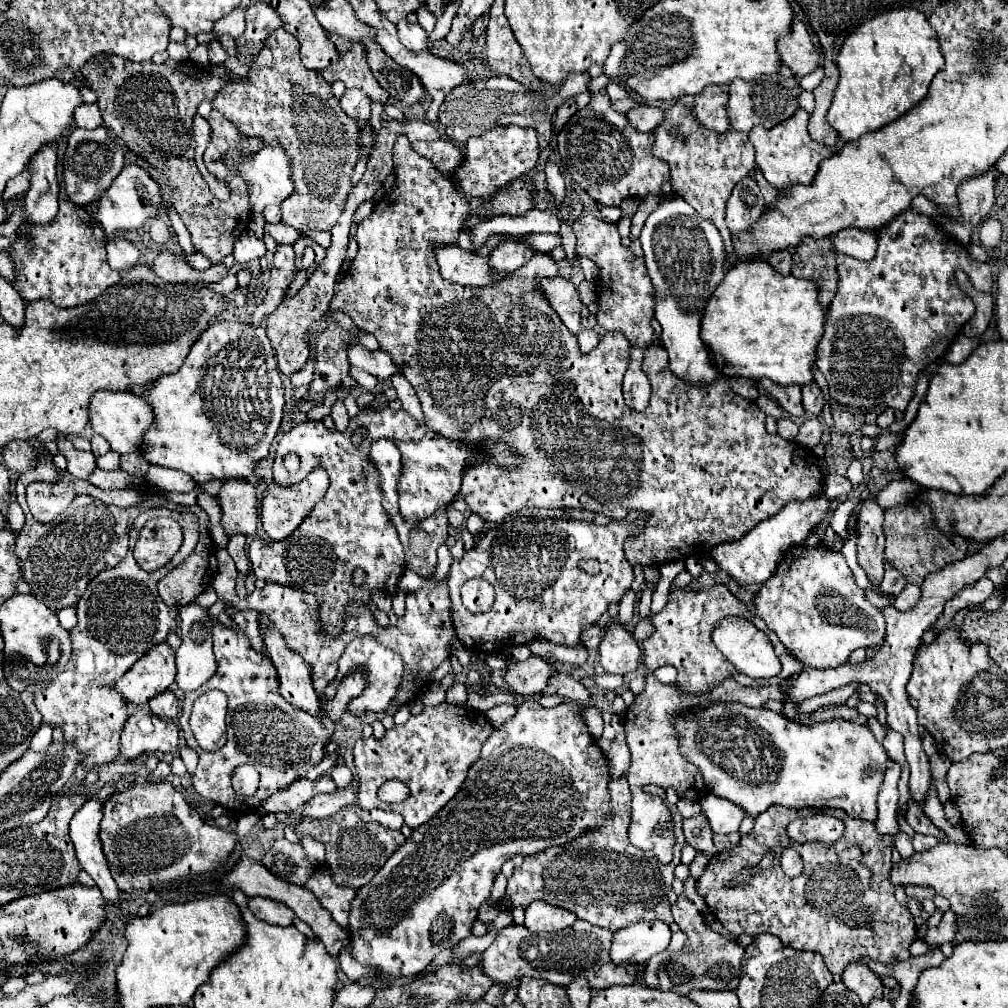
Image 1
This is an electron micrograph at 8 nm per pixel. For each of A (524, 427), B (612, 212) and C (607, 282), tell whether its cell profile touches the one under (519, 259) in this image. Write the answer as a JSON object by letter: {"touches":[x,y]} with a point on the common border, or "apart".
{"A":{"touches":[521,266]},"B":"apart","C":"apart"}

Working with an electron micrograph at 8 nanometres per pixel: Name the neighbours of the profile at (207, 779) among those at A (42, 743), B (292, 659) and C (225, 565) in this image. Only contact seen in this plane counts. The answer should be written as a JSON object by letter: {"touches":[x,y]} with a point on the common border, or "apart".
{"A":"apart","B":{"touches":[287,700]},"C":{"touches":[330,718]}}

